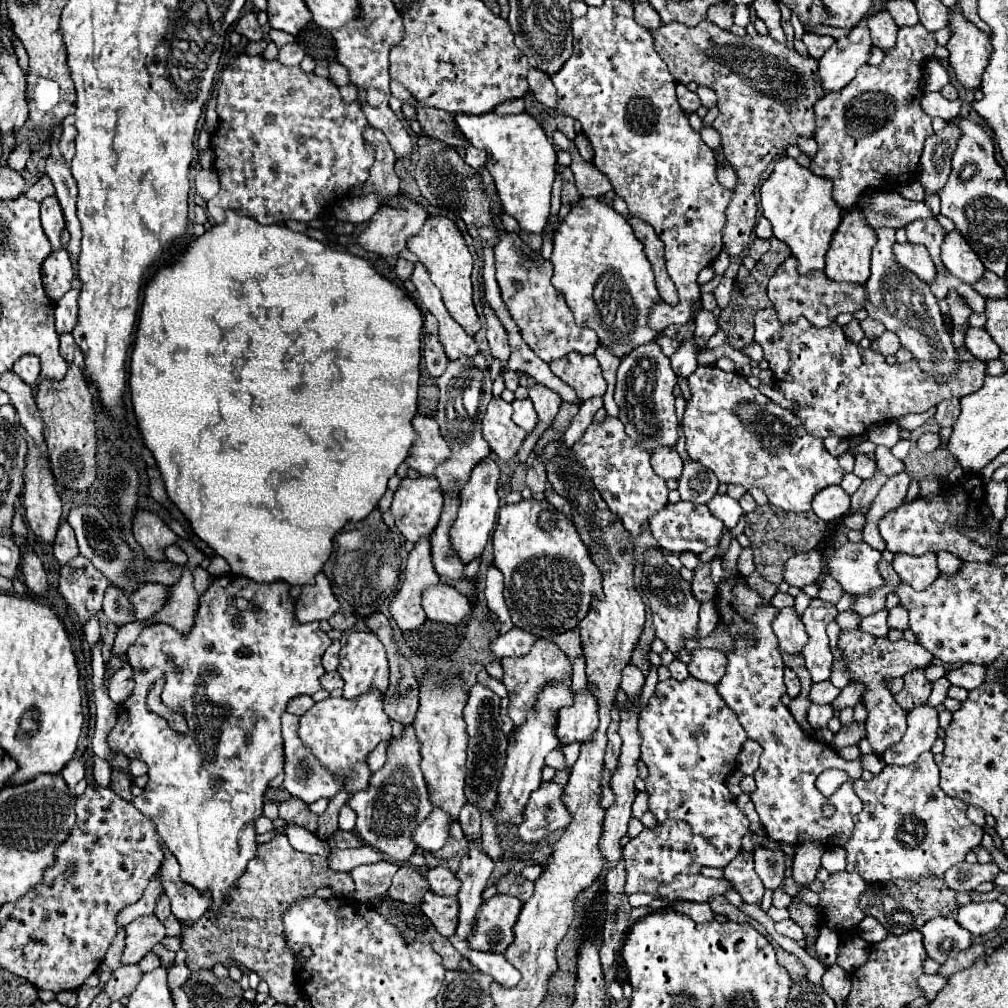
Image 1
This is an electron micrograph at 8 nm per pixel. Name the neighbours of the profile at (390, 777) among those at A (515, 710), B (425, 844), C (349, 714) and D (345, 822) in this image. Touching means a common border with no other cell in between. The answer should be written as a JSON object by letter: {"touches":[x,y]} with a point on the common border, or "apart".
{"A":"apart","B":{"touches":[417,826]},"C":{"touches":[365,788]},"D":{"touches":[355,815]}}

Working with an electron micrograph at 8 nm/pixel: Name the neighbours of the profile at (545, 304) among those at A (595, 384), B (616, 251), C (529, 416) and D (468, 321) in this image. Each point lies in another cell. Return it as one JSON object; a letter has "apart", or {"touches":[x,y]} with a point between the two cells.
{"A":{"touches":[568,353]},"B":{"touches":[569,306]},"C":"apart","D":"apart"}

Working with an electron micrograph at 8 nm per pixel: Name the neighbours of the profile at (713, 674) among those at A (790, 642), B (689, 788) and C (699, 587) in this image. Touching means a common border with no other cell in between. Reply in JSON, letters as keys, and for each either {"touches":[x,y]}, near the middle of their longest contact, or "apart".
{"A":"apart","B":{"touches":[702,680]},"C":"apart"}

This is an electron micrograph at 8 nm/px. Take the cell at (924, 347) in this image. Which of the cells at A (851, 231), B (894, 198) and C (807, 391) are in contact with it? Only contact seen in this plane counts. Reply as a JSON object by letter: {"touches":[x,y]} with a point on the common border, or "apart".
{"A":{"touches":[869,256]},"B":{"touches":[885,227]},"C":{"touches":[932,373]}}

